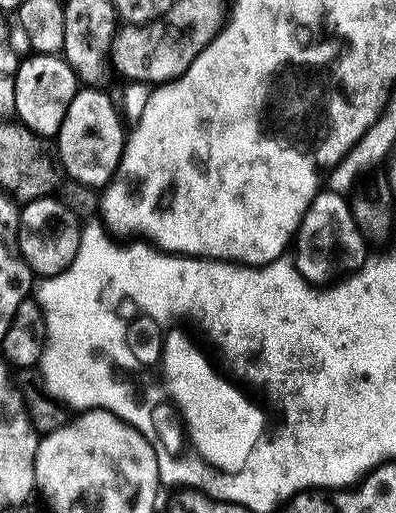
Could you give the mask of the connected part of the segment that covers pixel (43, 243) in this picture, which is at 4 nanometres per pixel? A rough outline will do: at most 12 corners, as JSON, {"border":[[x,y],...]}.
{"border":[[58,197],[22,203],[19,255],[39,278],[73,264],[81,220]]}

